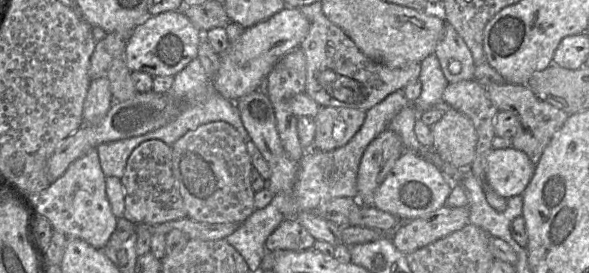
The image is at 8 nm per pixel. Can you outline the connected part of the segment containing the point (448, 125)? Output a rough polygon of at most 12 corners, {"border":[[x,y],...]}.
{"border":[[451,108],[430,129],[445,162],[471,168],[478,136]]}

